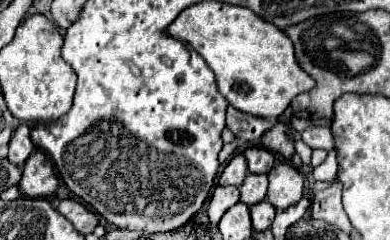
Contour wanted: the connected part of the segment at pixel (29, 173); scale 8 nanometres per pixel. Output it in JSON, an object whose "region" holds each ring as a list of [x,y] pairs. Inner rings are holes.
{"region":[[[34,150],[22,166],[20,192],[28,198],[48,198],[58,188],[58,178],[50,158],[42,150]]]}

